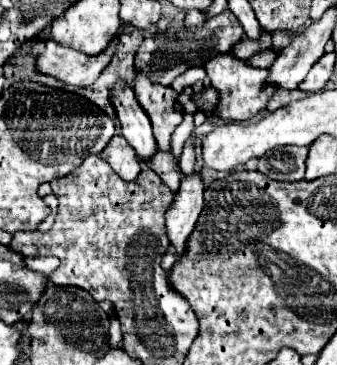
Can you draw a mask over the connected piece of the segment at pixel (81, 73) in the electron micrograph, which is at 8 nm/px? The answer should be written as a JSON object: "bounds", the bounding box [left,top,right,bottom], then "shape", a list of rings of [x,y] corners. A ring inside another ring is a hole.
{"bounds":[36,39,118,87],"shape":[[[48,39],[44,53],[36,57],[36,71],[52,75],[72,87],[90,87],[110,63],[116,45],[118,39],[112,41],[112,45],[100,53],[100,57],[84,57],[84,53],[76,53],[76,49],[64,49]]]}

